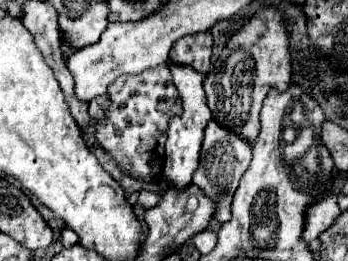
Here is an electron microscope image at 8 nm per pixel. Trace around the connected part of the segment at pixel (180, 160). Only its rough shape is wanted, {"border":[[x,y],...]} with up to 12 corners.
{"border":[[171,65],[183,115],[171,119],[163,181],[185,191],[211,119],[203,79]]}

